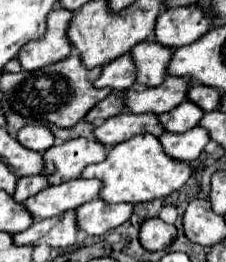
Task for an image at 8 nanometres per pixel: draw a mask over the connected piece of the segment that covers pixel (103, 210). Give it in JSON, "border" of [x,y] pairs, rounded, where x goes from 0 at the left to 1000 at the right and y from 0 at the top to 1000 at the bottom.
{"border":[[[429,756],[341,794],[341,855],[367,885],[403,901],[438,901],[482,885],[491,870],[535,863],[580,817],[588,817],[588,786],[562,771],[482,779]]]}

